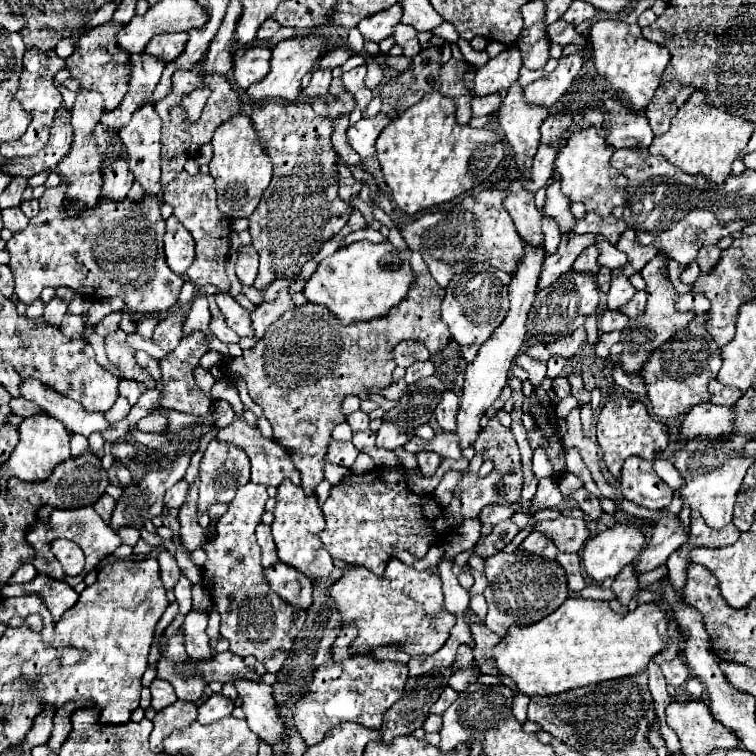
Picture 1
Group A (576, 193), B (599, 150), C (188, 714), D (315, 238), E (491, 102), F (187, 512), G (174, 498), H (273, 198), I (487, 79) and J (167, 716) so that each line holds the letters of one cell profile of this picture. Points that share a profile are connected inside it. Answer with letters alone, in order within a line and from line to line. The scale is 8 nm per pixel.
A B
C J
D H
E
F
G
I

